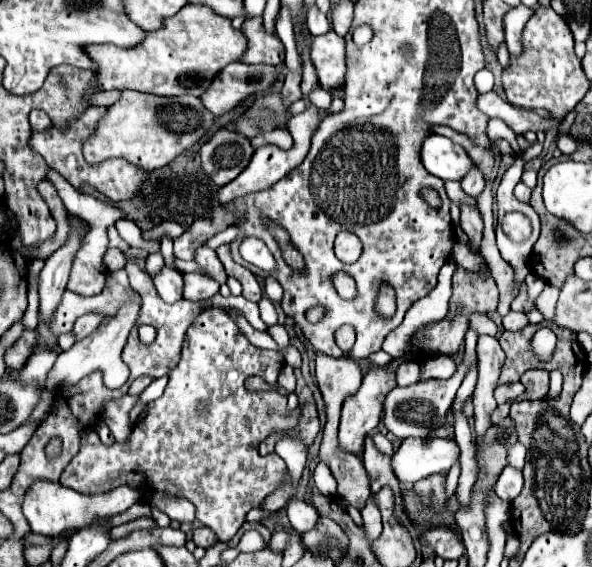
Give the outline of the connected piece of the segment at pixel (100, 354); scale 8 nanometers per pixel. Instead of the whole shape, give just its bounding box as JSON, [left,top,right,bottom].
[45,302,141,392]

